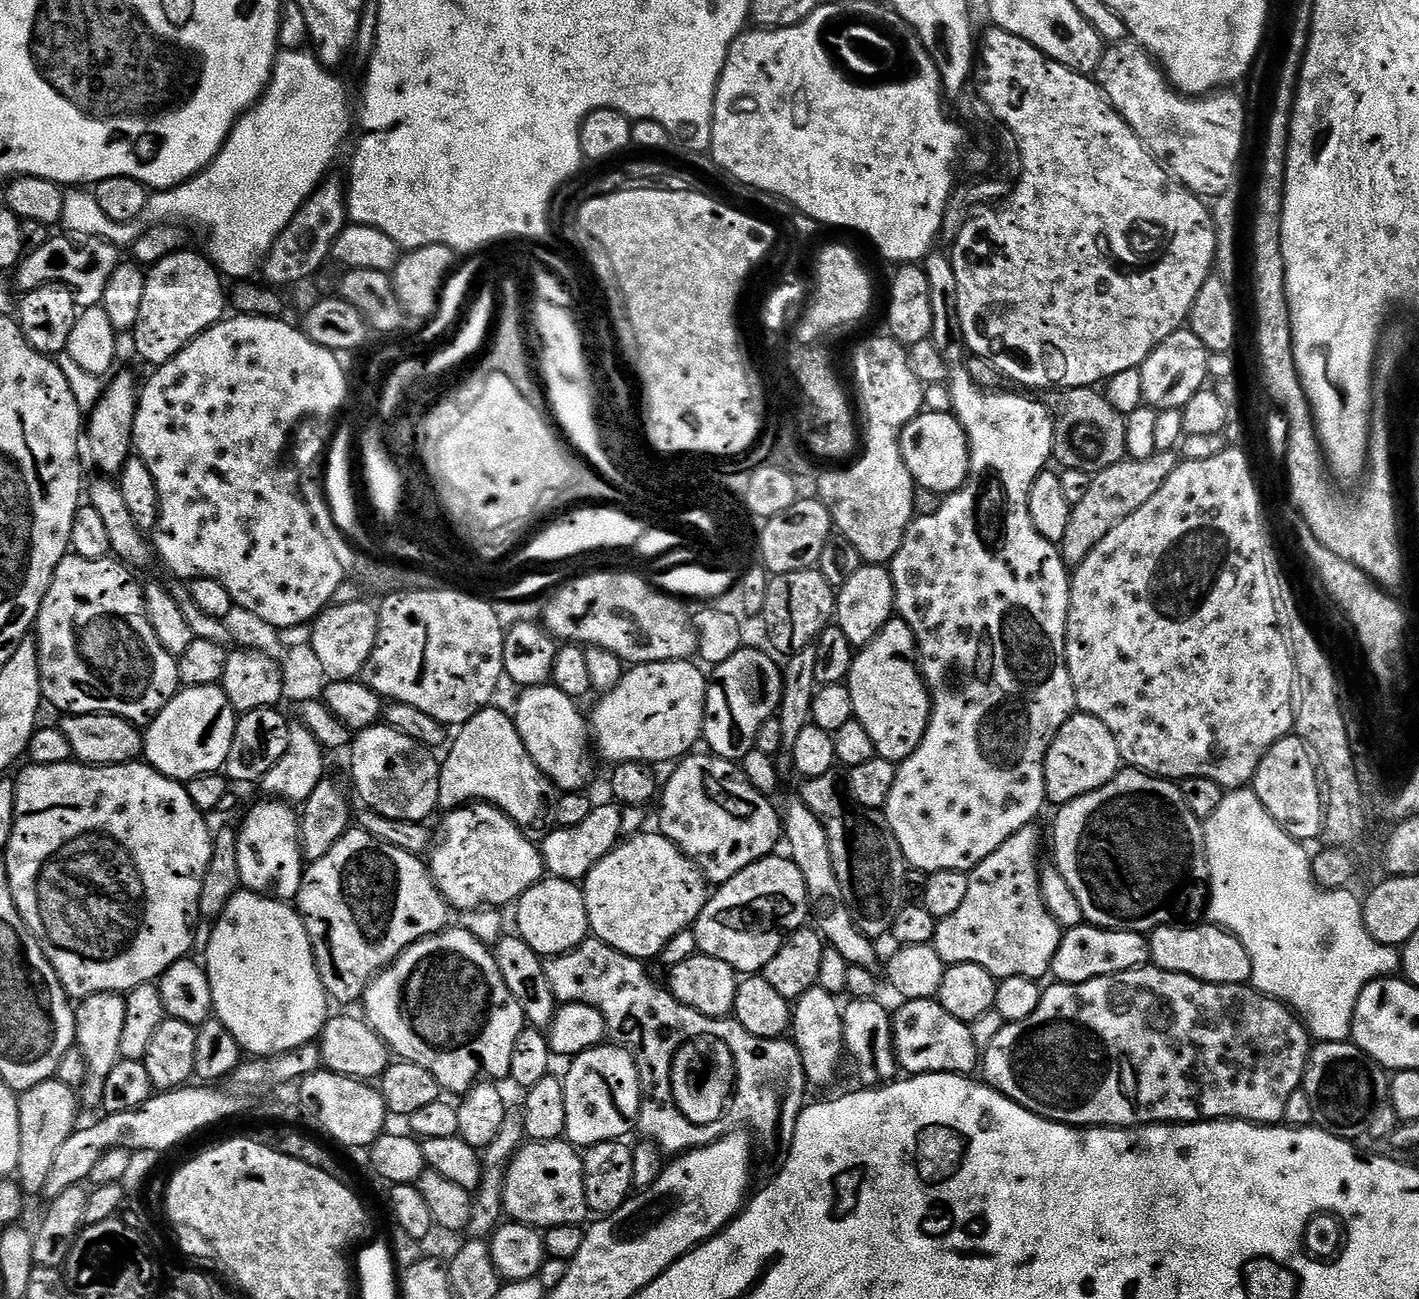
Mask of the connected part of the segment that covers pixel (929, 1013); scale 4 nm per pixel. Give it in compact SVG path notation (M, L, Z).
M935 999L908 1000L894 1012L892 1042L896 1045L899 1067L912 1076L926 1076L930 1072L955 1072L972 1074L982 1060L982 1052L976 1049L976 1036L963 1020L954 1018Z

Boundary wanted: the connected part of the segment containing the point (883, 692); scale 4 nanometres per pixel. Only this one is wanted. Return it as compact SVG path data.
M893 618L852 657L846 681L852 714L866 734L870 734L876 755L884 760L899 762L912 756L922 742L932 716L932 698L921 669L908 661L917 648L911 626L905 620Z

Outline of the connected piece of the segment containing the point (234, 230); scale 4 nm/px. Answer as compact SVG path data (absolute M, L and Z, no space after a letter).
M281 51L276 57L268 89L237 120L215 162L177 188L153 191L144 207L143 219L149 225L186 220L205 228L212 239L211 259L225 277L255 277L255 272L257 275L261 271L272 244L333 171L332 155L340 148L340 120L348 116L348 96L344 93L343 82L331 76L328 73L331 71L311 51L308 52Z

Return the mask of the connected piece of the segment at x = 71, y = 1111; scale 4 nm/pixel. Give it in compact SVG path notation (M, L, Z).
M57 1078L46 1080L34 1086L29 1092L19 1097L21 1110L21 1156L18 1176L25 1189L43 1189L46 1178L56 1165L62 1146L70 1134L78 1127L76 1115L82 1111L78 1092L71 1084L64 1084Z

